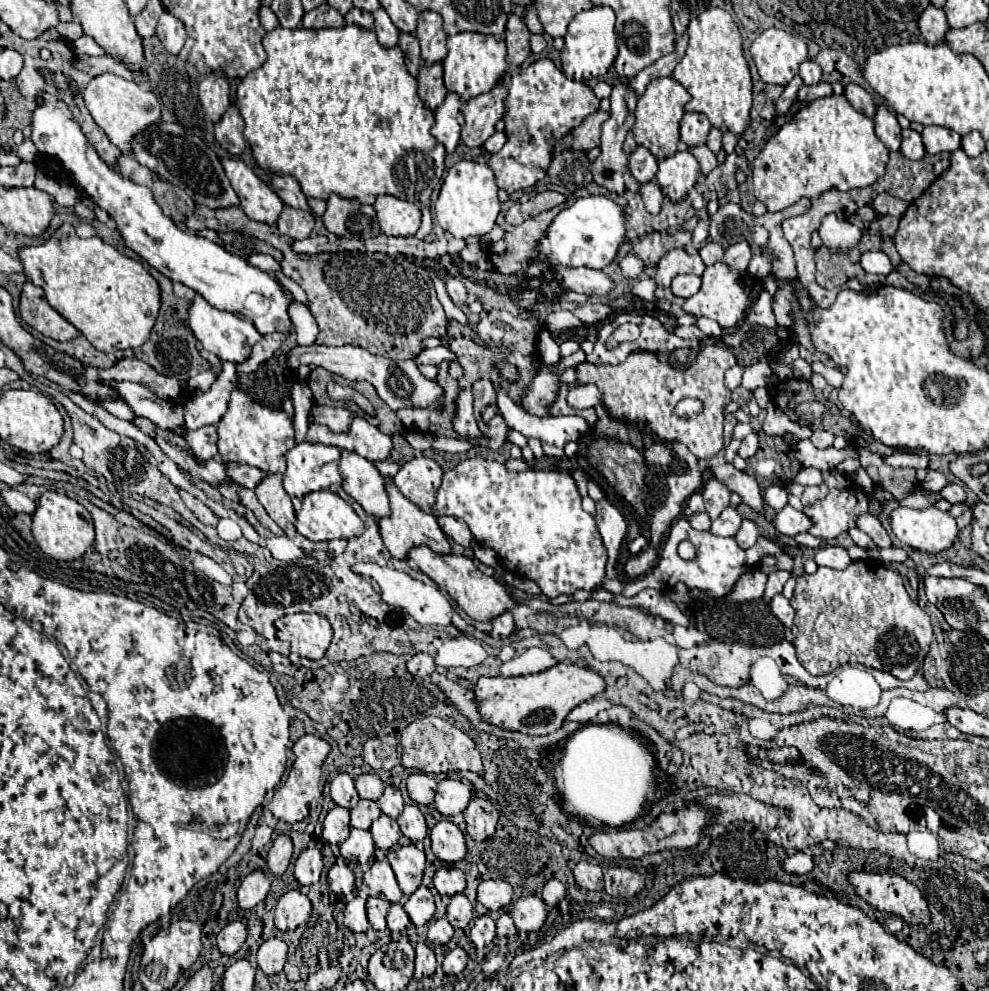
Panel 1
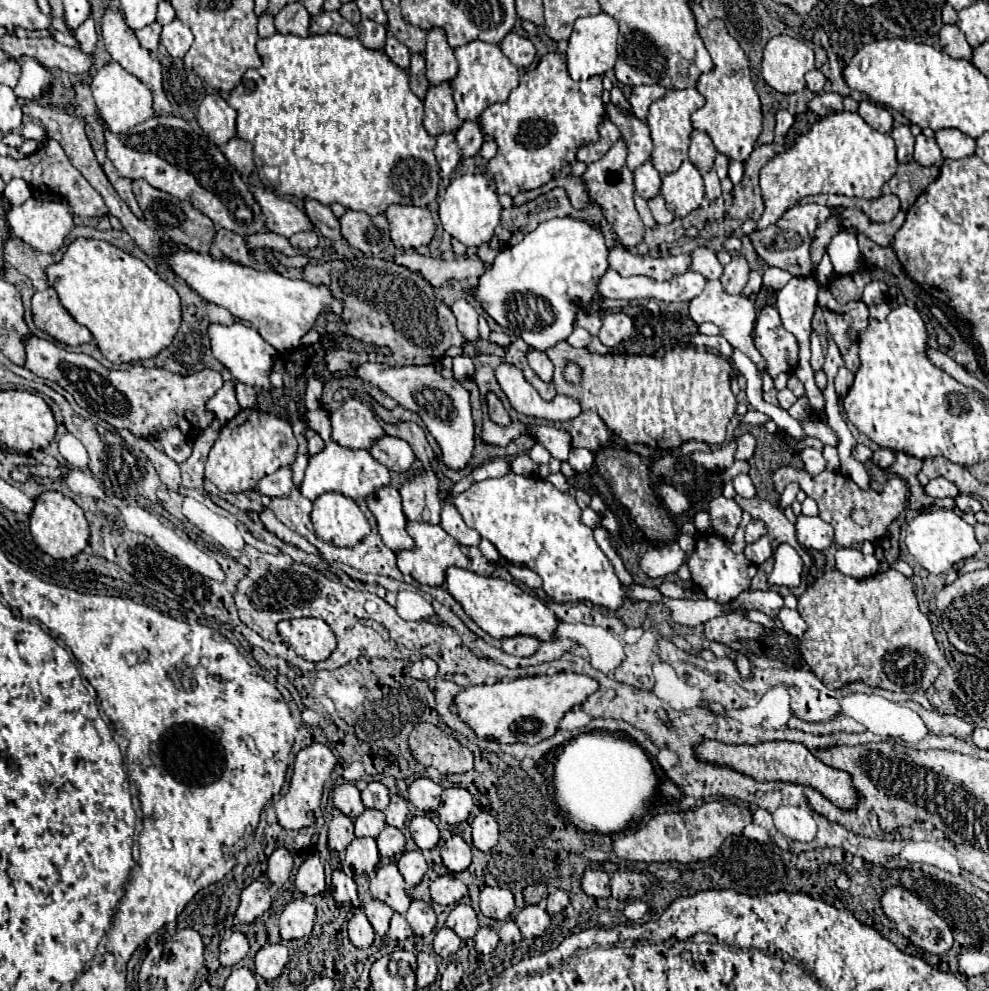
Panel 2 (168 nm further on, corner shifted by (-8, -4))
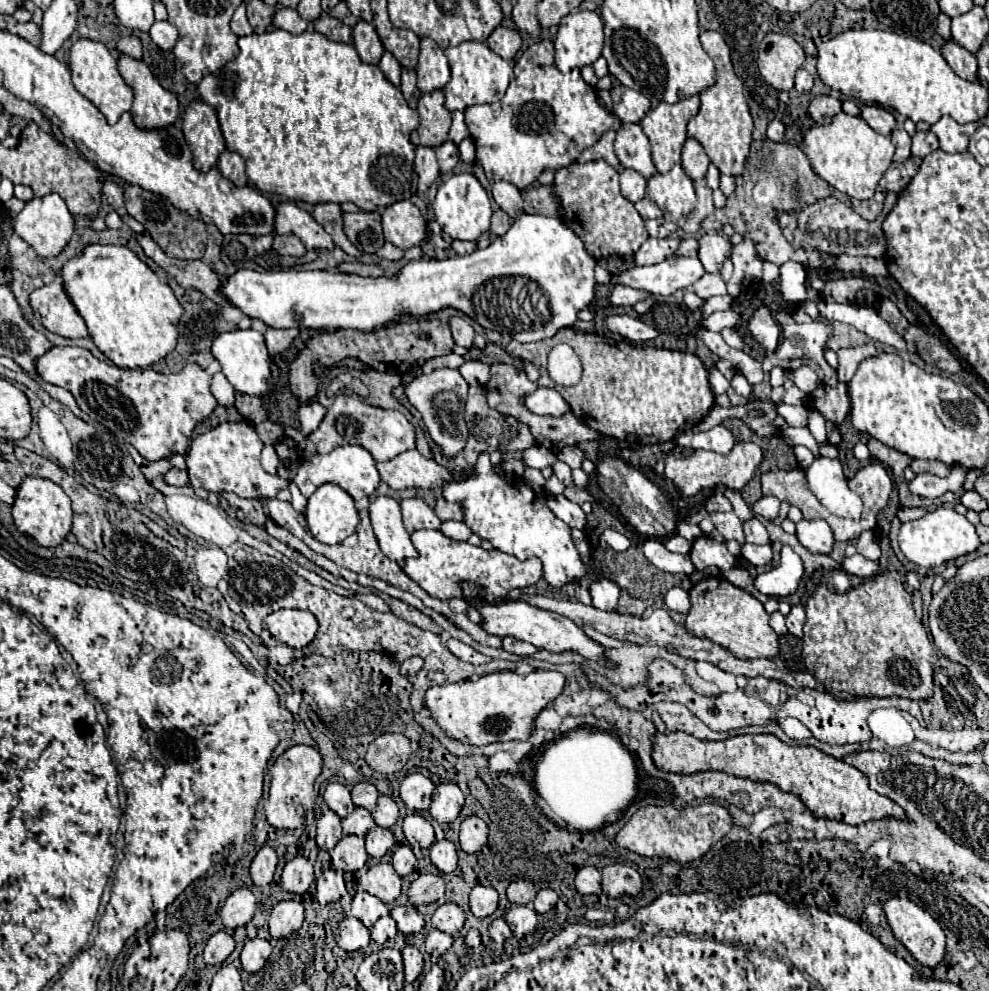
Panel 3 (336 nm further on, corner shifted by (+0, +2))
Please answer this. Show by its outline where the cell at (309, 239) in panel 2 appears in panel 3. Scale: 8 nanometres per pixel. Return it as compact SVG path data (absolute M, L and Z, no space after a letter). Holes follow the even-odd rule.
M275 234L273 250L279 252L279 254L289 254L289 256L305 256L305 246L295 236L279 236L279 234Z

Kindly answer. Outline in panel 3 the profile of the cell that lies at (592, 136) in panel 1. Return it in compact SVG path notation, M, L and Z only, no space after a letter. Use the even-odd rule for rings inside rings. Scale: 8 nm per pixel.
M607 130L607 132L599 138L599 142L597 142L595 146L587 148L587 150L581 154L579 162L589 162L589 160L605 160L605 162L609 162L609 164L611 164L617 172L623 172L623 166L619 164L617 156L615 156L613 142L615 142L615 130Z

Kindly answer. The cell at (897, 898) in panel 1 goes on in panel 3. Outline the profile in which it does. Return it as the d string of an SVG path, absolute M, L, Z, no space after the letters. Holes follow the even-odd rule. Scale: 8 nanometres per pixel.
M891 898L883 904L887 922L895 934L895 938L911 952L911 956L927 968L935 968L943 962L945 958L945 932L941 930L941 926L937 924L937 920L927 914L923 908L919 908L917 904L913 904L907 898Z

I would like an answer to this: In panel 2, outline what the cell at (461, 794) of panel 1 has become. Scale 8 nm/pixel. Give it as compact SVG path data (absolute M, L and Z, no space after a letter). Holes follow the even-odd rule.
M447 788L441 796L441 806L437 814L441 822L459 824L469 818L473 806L475 806L475 798L465 788Z

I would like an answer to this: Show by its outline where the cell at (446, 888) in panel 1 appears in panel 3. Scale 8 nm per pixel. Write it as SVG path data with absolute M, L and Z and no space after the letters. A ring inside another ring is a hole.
M421 874L411 882L407 890L407 898L415 906L437 902L439 898L443 898L443 894L445 894L445 882L441 876L435 874Z

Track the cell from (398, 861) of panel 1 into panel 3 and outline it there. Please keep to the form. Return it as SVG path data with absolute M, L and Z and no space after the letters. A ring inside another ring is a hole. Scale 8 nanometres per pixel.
M397 846L391 858L391 864L399 876L407 876L407 874L413 874L417 866L417 858L413 856L409 846Z

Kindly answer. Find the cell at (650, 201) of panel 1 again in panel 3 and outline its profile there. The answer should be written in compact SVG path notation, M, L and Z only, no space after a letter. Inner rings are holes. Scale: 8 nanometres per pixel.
M643 198L643 200L635 202L635 208L637 208L637 212L641 214L643 220L649 220L649 218L661 218L659 208L657 208L649 198Z

